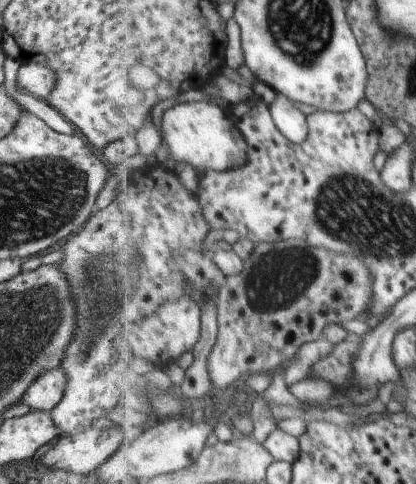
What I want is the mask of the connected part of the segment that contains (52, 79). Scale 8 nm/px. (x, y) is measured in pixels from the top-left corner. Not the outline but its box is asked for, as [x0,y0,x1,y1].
[17,62,57,100]

